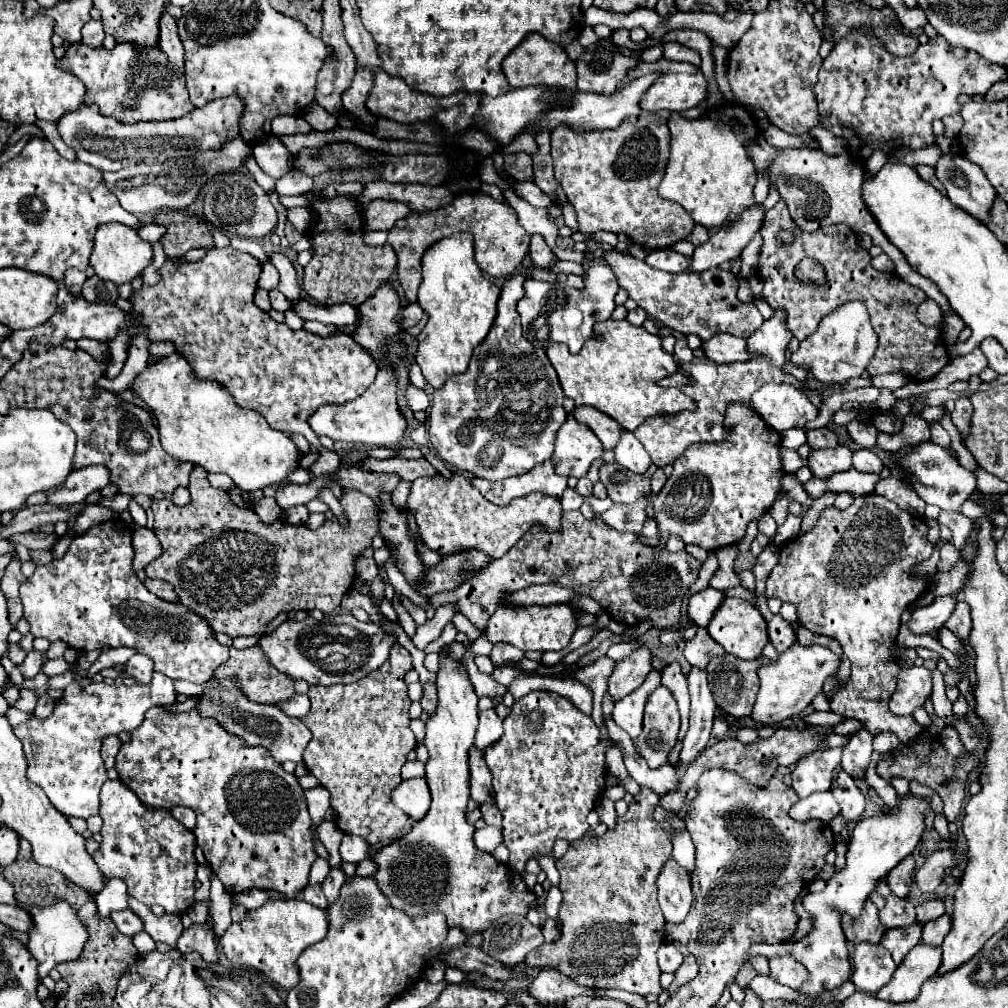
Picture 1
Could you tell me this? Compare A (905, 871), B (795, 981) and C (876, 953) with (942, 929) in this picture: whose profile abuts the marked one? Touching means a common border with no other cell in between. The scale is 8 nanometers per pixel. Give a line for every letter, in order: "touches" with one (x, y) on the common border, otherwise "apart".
A: apart
B: apart
C: apart

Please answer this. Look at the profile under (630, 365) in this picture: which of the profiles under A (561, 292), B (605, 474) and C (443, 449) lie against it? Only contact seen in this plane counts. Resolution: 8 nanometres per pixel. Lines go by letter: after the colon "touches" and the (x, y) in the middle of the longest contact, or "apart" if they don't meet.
A: touches (585, 343)
B: apart
C: touches (555, 370)

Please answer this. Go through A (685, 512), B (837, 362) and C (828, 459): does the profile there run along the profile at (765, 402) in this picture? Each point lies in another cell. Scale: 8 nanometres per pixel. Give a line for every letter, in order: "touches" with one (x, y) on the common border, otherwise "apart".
A: touches (764, 419)
B: apart
C: apart

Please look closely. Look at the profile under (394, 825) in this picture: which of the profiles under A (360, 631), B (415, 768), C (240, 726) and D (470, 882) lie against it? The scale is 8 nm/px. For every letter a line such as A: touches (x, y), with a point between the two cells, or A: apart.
A: touches (361, 677)
B: touches (401, 769)
C: touches (310, 738)
D: touches (394, 840)

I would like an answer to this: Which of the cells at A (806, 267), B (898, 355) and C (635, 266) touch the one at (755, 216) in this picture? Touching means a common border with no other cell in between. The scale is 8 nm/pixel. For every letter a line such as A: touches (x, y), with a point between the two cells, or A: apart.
A: apart
B: touches (762, 221)
C: touches (704, 270)

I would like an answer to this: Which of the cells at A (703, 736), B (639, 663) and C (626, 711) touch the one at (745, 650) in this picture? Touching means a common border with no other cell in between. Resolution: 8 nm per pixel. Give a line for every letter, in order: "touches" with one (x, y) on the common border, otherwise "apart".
A: apart
B: apart
C: apart

